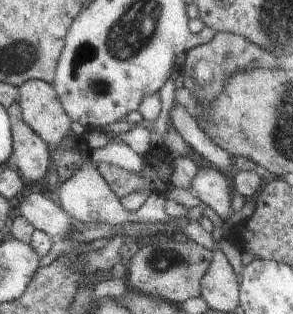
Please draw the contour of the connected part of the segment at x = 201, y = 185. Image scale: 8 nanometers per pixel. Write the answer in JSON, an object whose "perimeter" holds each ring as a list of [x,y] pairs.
{"perimeter":[[[211,167],[198,168],[189,189],[201,203],[218,210],[220,219],[223,221],[229,219],[234,213],[229,200],[231,190],[228,173],[222,173]]]}

